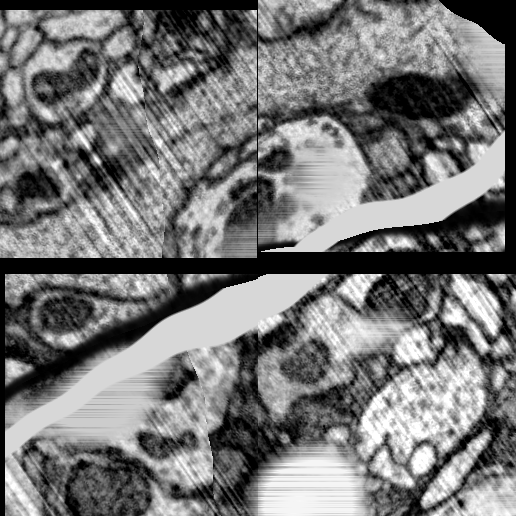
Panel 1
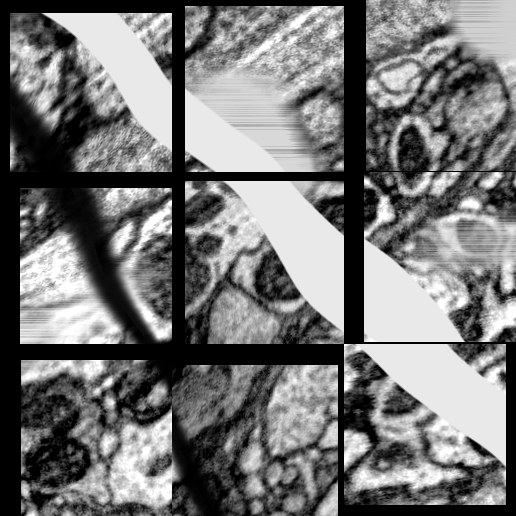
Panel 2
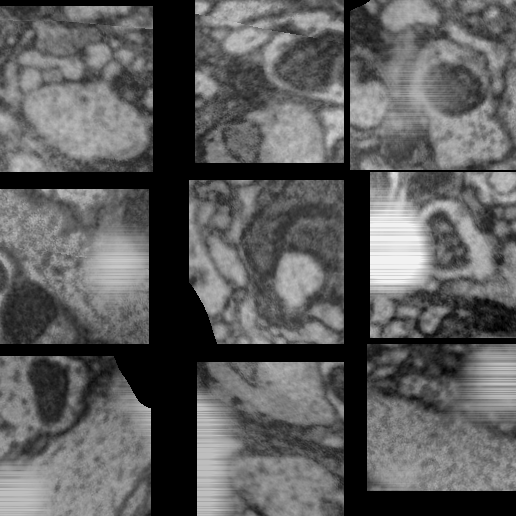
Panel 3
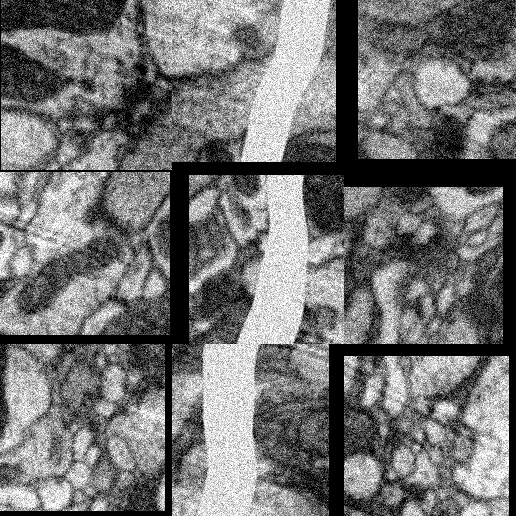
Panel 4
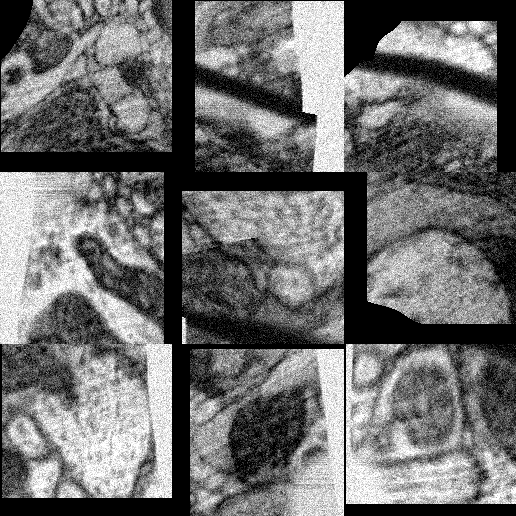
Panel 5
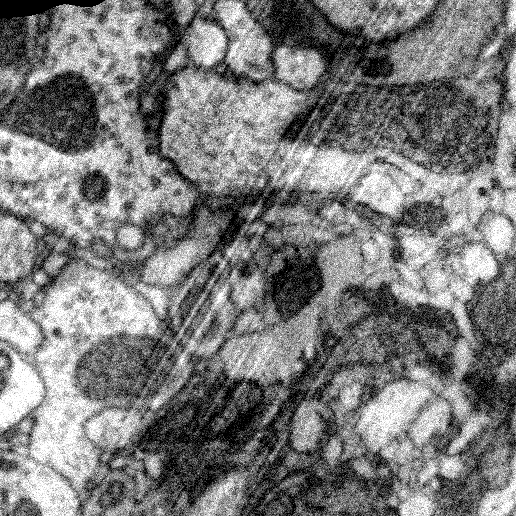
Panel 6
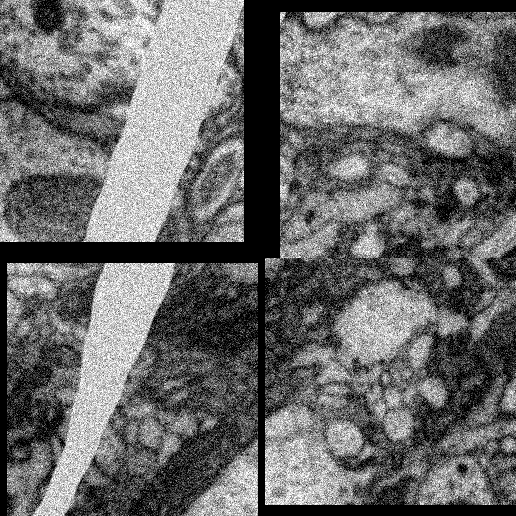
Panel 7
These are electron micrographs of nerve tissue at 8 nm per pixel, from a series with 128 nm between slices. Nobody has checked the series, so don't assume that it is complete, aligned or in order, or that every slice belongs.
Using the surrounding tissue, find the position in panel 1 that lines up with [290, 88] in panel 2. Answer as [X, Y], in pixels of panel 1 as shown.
[369, 128]

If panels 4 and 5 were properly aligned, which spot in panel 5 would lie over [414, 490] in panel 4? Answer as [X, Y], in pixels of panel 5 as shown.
[213, 41]

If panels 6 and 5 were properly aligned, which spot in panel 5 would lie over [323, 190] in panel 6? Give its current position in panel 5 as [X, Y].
[200, 499]

